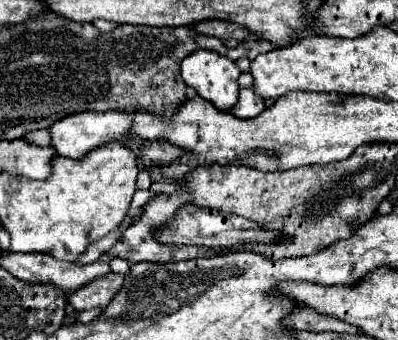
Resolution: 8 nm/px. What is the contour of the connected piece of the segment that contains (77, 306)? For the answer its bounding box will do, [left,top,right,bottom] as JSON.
[65,273,123,311]

